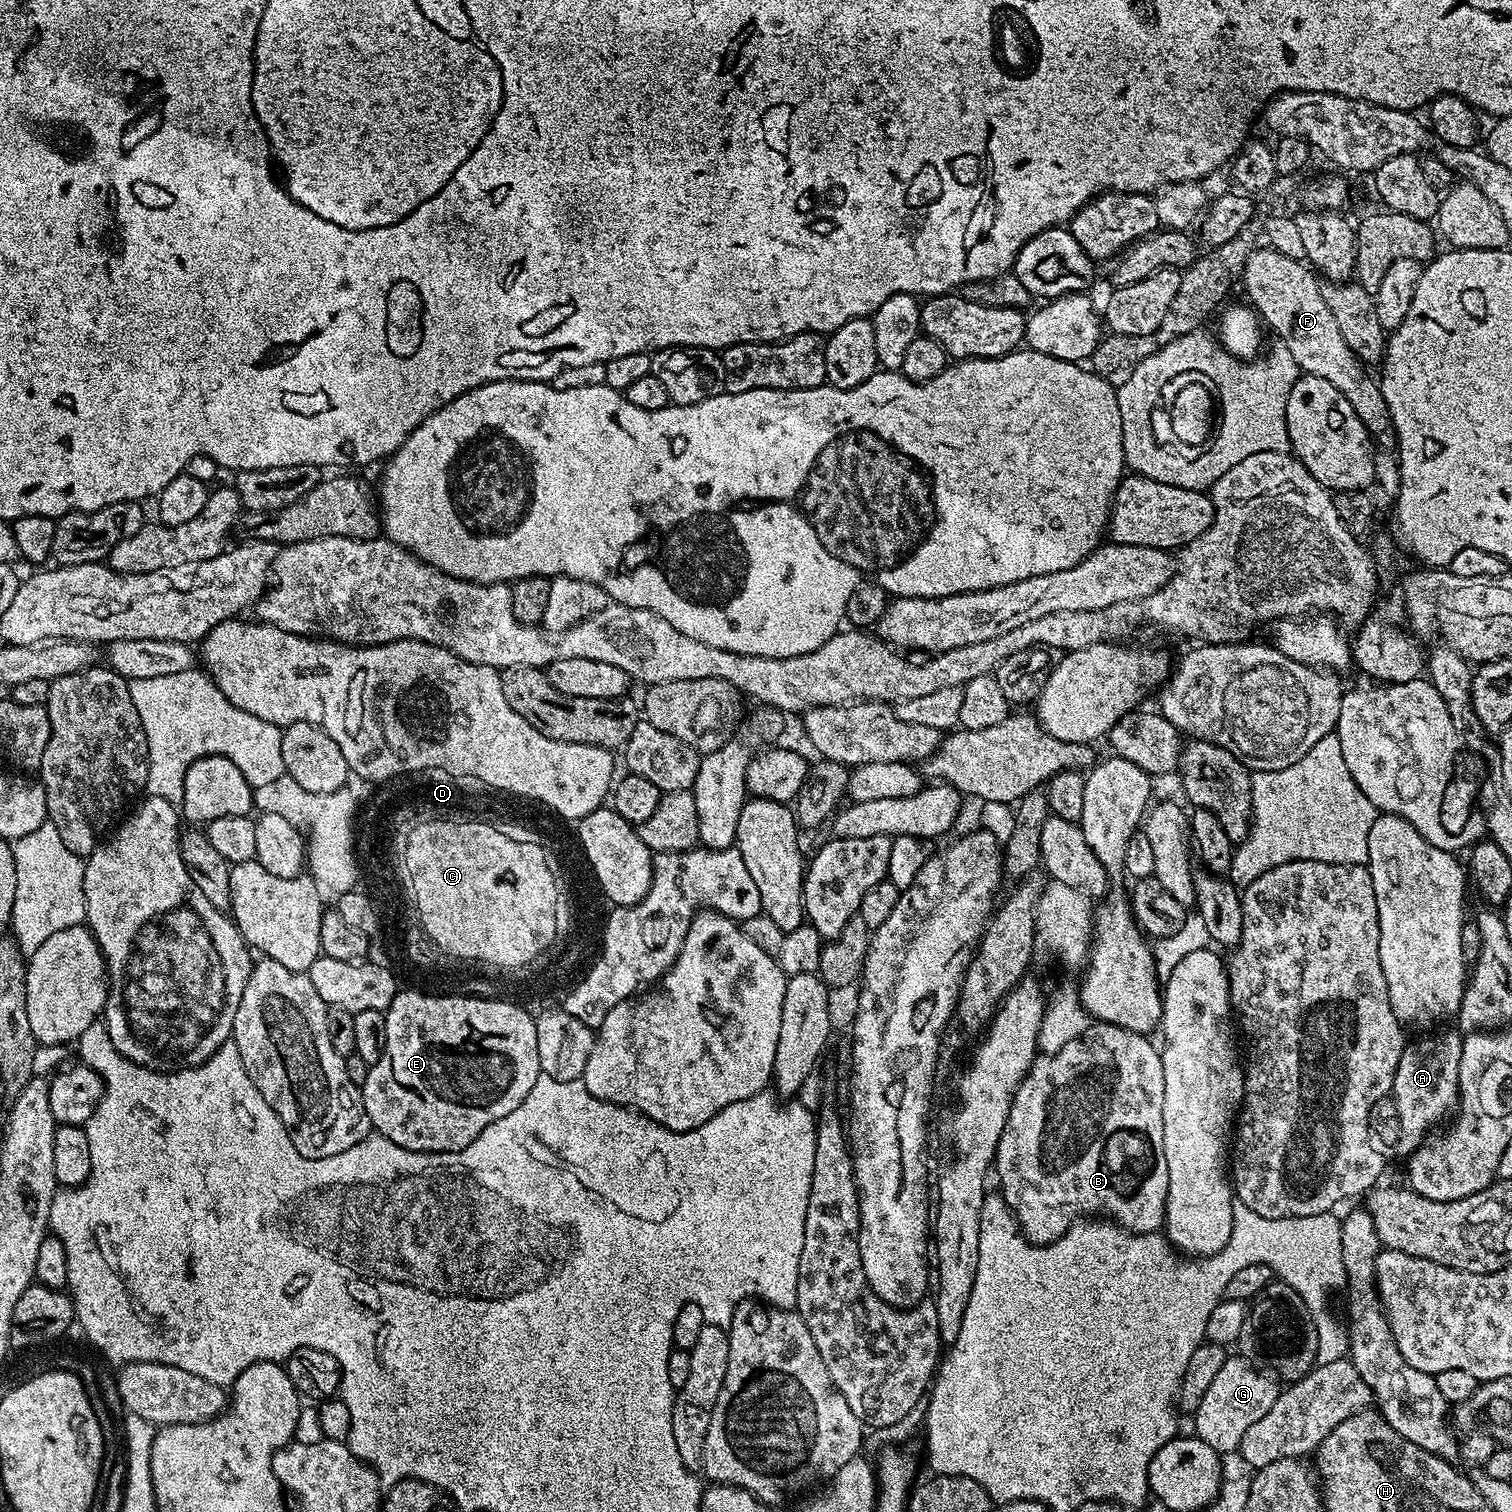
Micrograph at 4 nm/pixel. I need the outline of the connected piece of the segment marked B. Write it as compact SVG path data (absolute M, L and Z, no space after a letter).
M1092 1022L1081 1031L1080 1035L1075 1036L1070 1042L1066 1042L1066 1046L1062 1046L1062 1050L1051 1054L1037 1055L1033 1060L1028 1071L1025 1072L1024 1078L1016 1086L1016 1092L1012 1095L1011 1104L1008 1107L1008 1116L1005 1118L1005 1126L1002 1130L1002 1134L998 1138L998 1144L996 1146L996 1158L994 1161L994 1173L1000 1179L1000 1188L998 1188L999 1195L1003 1196L1006 1206L1013 1216L1016 1217L1016 1223L1020 1225L1021 1234L1031 1242L1031 1244L1039 1244L1041 1246L1046 1244L1053 1244L1055 1240L1060 1238L1062 1234L1068 1232L1068 1228L1071 1224L1077 1223L1081 1218L1107 1218L1111 1223L1118 1224L1120 1227L1127 1230L1127 1232L1135 1232L1137 1234L1152 1234L1157 1231L1164 1223L1164 1206L1166 1204L1166 1194L1168 1193L1168 1171L1166 1170L1166 1158L1164 1157L1164 1151L1162 1150L1162 1098L1164 1097L1164 1079L1162 1078L1162 1058L1160 1052L1151 1044L1147 1035L1131 1032L1120 1026L1114 1026L1113 1024L1101 1024L1099 1022Z

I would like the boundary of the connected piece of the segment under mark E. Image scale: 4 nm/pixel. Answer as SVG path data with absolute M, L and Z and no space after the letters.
M397 991L394 1002L390 1002L386 1018L386 1046L382 1050L382 1058L374 1062L366 1074L366 1082L362 1087L366 1114L370 1118L373 1129L390 1142L402 1146L411 1152L460 1152L470 1147L474 1138L486 1130L498 1118L506 1118L517 1106L522 1106L526 1094L530 1094L534 1082L542 1075L538 1062L538 1030L536 1016L526 1009L519 1008L518 1003L499 999L481 998L479 996L433 994L427 996L424 992Z

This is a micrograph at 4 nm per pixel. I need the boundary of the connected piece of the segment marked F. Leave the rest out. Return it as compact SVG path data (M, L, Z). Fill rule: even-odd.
M1257 246L1246 258L1243 288L1248 295L1247 303L1267 327L1269 324L1276 331L1275 339L1294 354L1301 373L1326 378L1354 406L1354 414L1366 426L1369 437L1381 449L1391 449L1396 443L1396 433L1392 431L1386 398L1382 398L1379 383L1364 373L1365 365L1342 340L1341 331L1320 293L1317 273L1304 260L1286 258L1273 248Z

